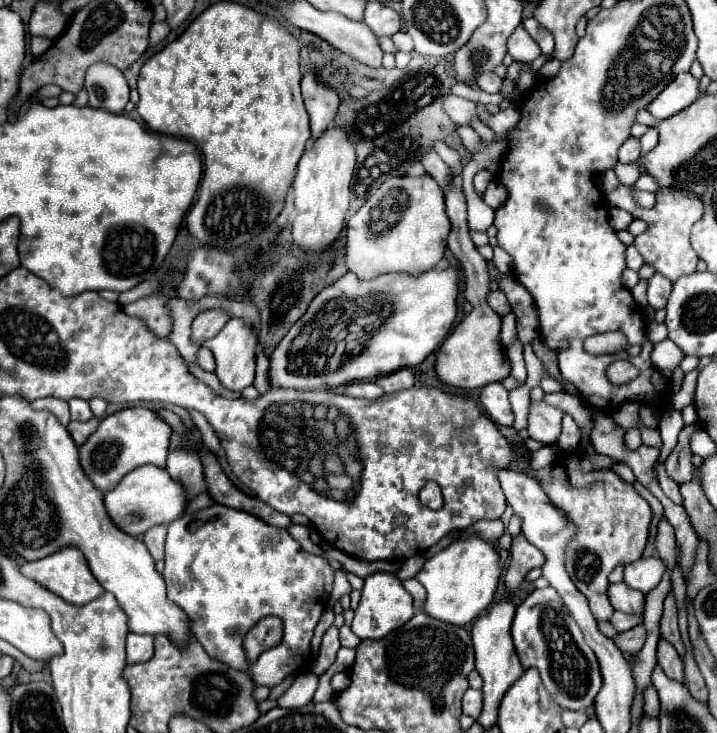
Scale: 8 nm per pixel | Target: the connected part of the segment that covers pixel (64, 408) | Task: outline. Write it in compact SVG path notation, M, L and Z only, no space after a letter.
M41 398L41 400L35 400L31 404L31 408L35 410L47 410L51 414L57 416L57 420L67 426L69 424L69 406L65 400L59 400L59 398Z

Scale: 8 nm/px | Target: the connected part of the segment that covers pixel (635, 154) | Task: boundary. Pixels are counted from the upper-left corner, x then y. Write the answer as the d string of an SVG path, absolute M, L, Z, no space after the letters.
M627 138L623 146L619 148L619 160L621 162L637 162L641 156L641 144L637 138Z

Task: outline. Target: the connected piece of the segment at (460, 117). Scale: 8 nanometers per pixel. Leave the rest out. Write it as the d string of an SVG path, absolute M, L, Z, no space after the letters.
M447 96L445 100L445 110L447 114L451 114L453 122L457 124L469 124L471 120L479 118L477 116L477 104L471 102L471 100L465 100L465 98L459 98L459 96Z

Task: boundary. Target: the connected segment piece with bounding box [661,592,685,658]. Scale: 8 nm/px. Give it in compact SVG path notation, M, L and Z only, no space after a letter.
M669 592L669 596L665 598L665 612L661 618L661 636L675 646L675 650L679 652L681 658L685 658L685 646L683 646L683 640L681 640L679 628L677 628L677 606L675 606L673 592Z

